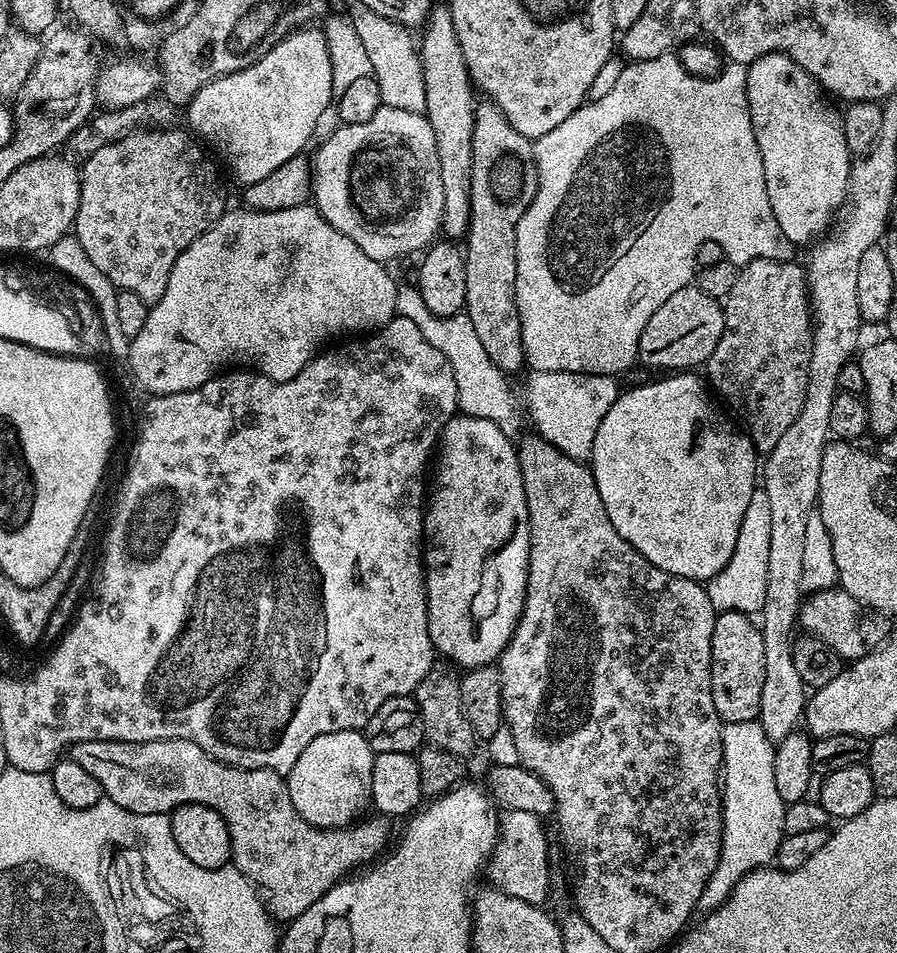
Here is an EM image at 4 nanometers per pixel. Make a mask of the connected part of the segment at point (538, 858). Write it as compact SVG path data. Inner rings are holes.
M507 809L499 819L496 848L489 856L486 865L486 876L488 872L491 879L489 881L500 891L510 894L511 897L521 898L523 901L538 905L545 903L544 900L548 894L550 884L548 838L542 824L544 824L543 819L534 813Z

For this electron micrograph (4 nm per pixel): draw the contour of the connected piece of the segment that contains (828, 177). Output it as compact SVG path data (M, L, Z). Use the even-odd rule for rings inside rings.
M771 52L759 56L753 64L747 65L747 70L746 98L750 122L754 126L754 138L758 142L758 154L762 154L770 210L774 210L780 233L790 238L792 245L811 245L833 227L848 198L848 179L854 157L846 146L844 117L839 107L836 109L828 105L829 97L819 82L786 54Z

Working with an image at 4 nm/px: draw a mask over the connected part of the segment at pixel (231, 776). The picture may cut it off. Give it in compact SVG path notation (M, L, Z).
M91 740L72 745L70 758L98 778L107 799L134 814L168 814L183 804L201 804L210 806L210 810L218 810L230 830L231 863L257 889L272 895L267 897L266 907L276 922L297 920L302 913L310 910L310 906L314 906L314 902L318 902L318 898L322 898L322 894L326 894L326 890L333 888L353 870L371 865L389 847L387 819L364 818L346 828L316 828L303 820L298 810L294 810L287 779L281 773L269 768L235 768L233 764L224 764L206 754L206 750L193 740L151 740L141 744Z

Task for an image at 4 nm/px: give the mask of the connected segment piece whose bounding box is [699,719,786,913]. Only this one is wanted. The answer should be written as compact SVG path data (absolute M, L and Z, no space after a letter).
M759 719L750 722L724 724L722 734L722 795L720 805L724 811L722 850L706 890L702 890L699 907L705 913L722 906L732 891L755 868L771 865L776 859L778 846L784 841L784 800L774 782L774 741L766 738Z

